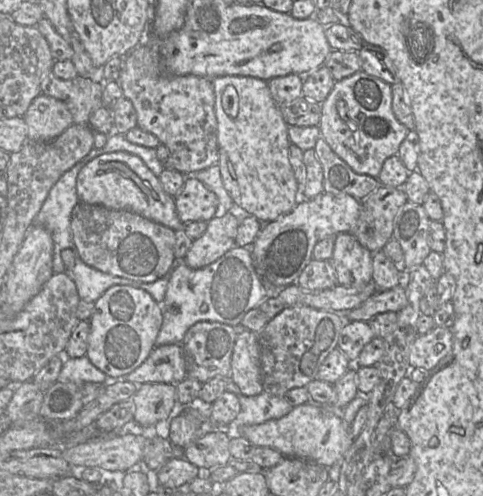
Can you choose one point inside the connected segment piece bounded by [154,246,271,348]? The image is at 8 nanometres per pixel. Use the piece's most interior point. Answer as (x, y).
(224, 291)

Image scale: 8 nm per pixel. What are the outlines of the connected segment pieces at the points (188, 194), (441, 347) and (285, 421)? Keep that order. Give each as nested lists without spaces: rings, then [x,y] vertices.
[[[186,177],[183,189],[175,196],[176,211],[182,223],[208,222],[218,208],[218,198],[195,177]]]
[[[434,327],[426,334],[418,335],[410,348],[409,366],[410,368],[421,368],[427,371],[433,369],[452,350],[453,334],[448,327]]]
[[[311,401],[295,406],[286,415],[261,424],[239,426],[237,433],[247,438],[255,446],[270,447],[284,457],[298,457],[313,461],[329,468],[340,463],[354,438],[350,424],[331,406],[320,406]]]

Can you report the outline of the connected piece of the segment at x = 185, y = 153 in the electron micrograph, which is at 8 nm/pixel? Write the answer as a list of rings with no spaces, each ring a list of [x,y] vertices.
[[[148,32],[145,39],[123,57],[118,81],[124,97],[132,102],[136,110],[137,126],[141,130],[155,135],[160,143],[168,148],[169,158],[163,165],[165,169],[176,170],[184,175],[193,175],[218,163],[215,94],[211,79],[195,75],[173,76],[167,73],[157,49],[156,40]]]

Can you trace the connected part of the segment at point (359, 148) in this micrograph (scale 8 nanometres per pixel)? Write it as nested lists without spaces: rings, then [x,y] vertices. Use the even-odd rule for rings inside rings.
[[[362,70],[336,81],[322,102],[318,125],[321,137],[358,174],[377,179],[386,159],[397,155],[409,129],[396,118],[392,108],[391,84]]]

